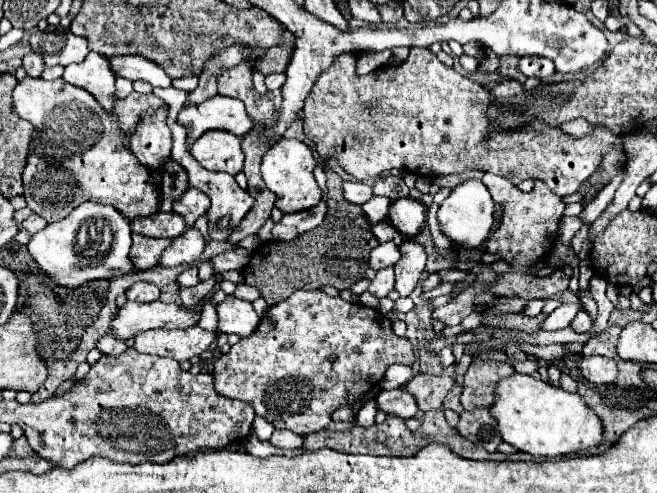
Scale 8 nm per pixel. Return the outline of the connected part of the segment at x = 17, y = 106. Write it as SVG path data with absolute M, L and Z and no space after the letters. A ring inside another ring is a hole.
M24 77L14 87L12 107L22 119L28 119L34 125L28 163L22 173L24 199L28 207L34 213L40 213L48 223L62 219L84 201L114 205L124 217L142 217L142 215L152 215L158 211L160 195L162 195L160 185L156 185L156 177L152 177L152 173L148 173L148 169L144 169L144 165L136 161L134 153L128 149L128 141L132 137L132 129L140 123L144 111L156 111L166 107L162 99L158 99L152 93L140 95L132 91L126 99L116 97L114 111L110 113L100 103L96 103L96 97L92 97L92 93L80 87L74 87L66 83L64 79L44 81L42 77L38 79Z

